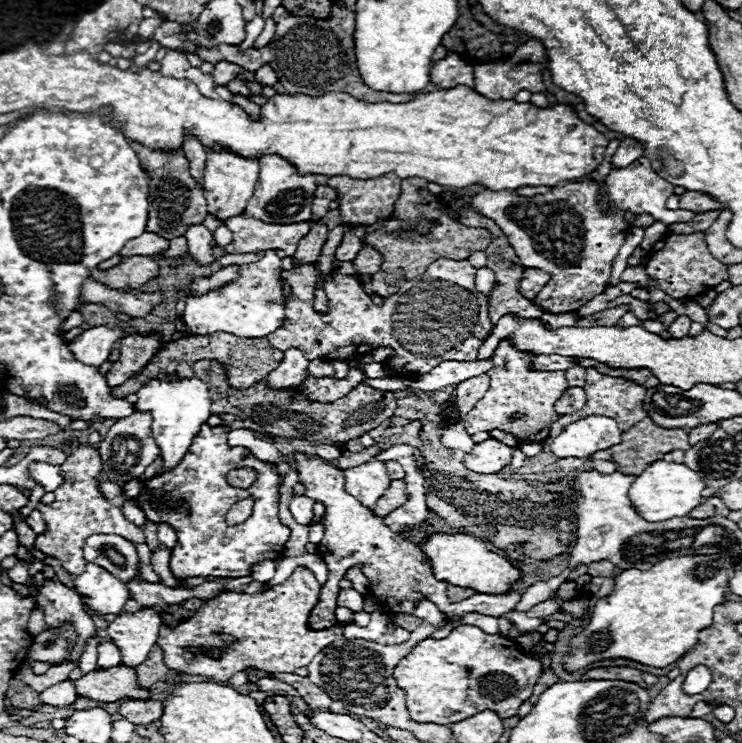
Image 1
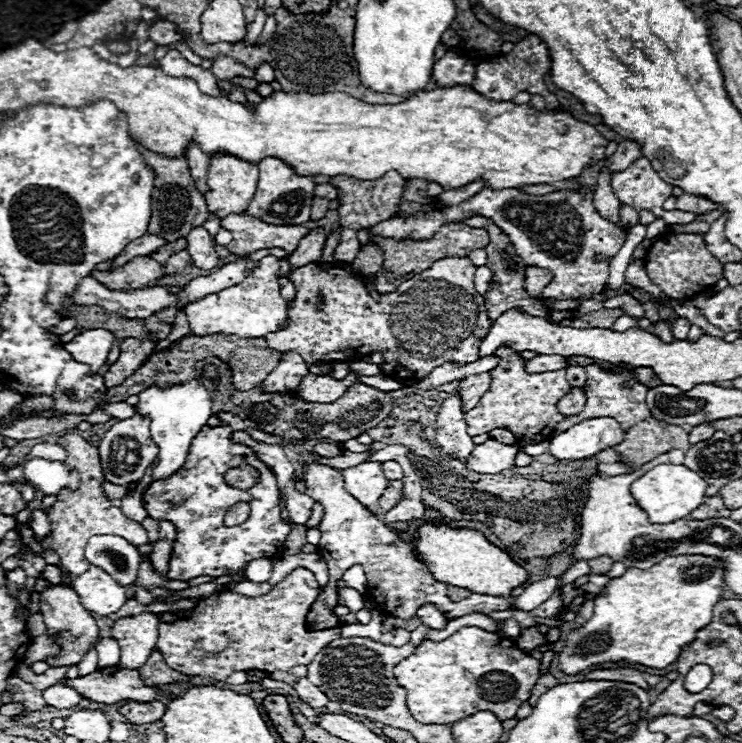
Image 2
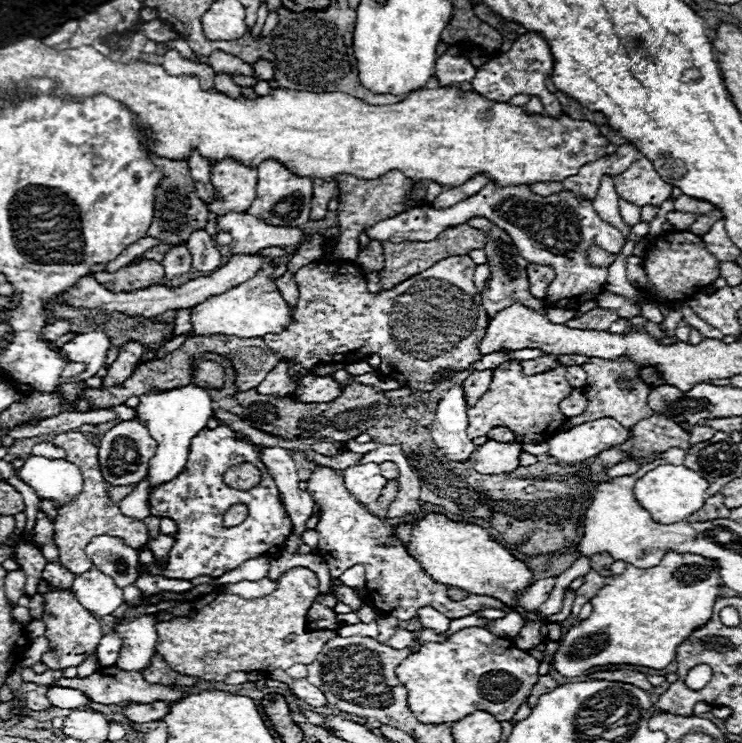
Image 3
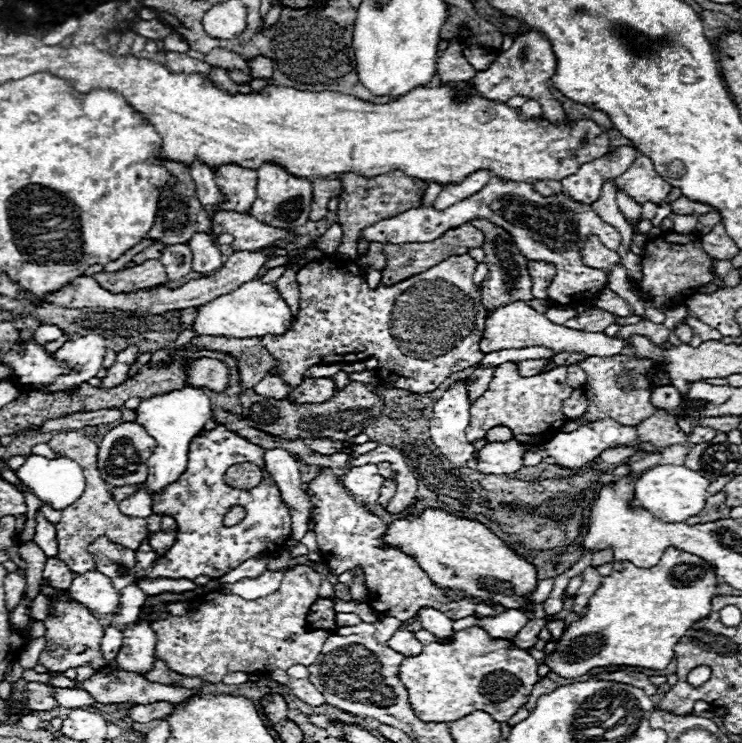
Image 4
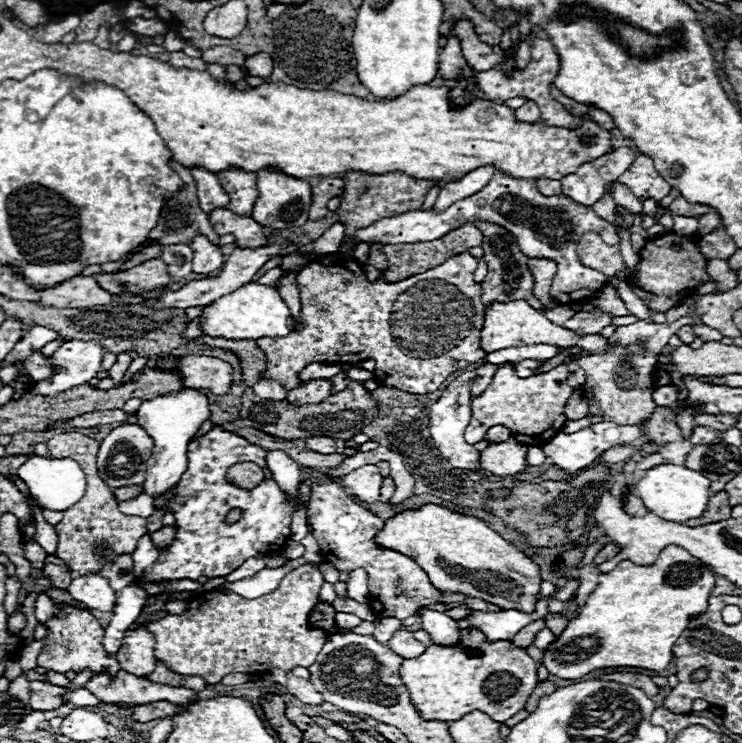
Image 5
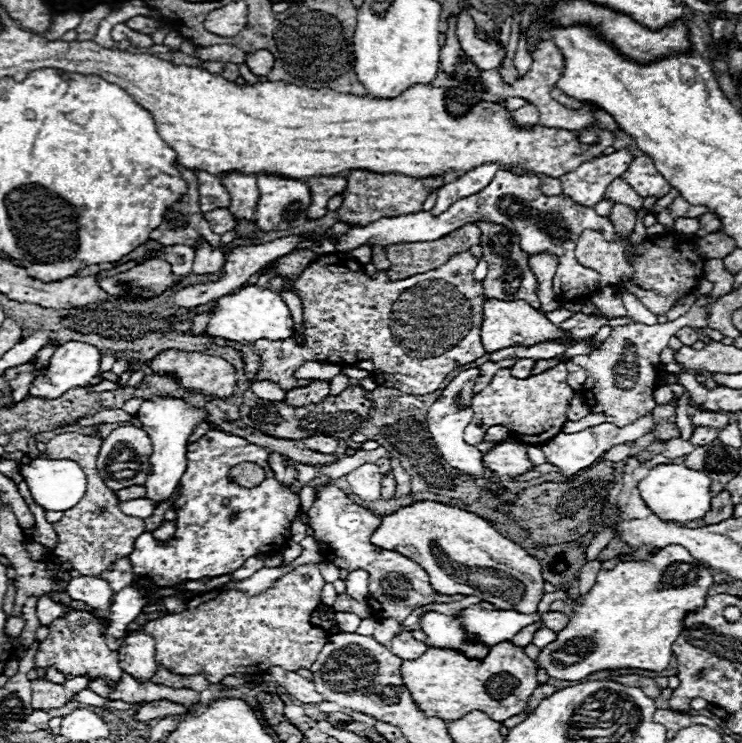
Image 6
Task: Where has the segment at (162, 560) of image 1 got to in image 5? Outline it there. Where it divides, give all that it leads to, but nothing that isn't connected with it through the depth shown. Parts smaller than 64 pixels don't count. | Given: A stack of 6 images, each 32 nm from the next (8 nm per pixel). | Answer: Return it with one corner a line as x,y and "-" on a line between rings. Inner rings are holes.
162,526
160,530
152,532
152,542
158,546
158,548
166,548
172,540
174,540
174,534
176,534
176,528
174,526

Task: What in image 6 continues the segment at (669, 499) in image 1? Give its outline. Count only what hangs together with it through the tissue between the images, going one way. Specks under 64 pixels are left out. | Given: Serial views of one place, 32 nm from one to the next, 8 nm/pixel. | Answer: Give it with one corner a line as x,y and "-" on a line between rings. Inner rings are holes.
658,464
650,468
650,472
640,480
638,490
646,506
660,518
660,520
672,520
672,522
690,522
704,518
706,512
712,508
712,492
710,492
712,480
700,472
690,470
684,464

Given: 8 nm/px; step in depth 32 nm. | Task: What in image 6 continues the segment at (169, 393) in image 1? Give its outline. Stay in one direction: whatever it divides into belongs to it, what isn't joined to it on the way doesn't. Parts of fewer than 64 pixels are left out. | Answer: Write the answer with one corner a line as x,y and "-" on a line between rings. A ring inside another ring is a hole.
188,396
188,398
156,398
144,400
142,408
138,410
138,420
142,422
144,430
148,432
154,454
152,454
152,474
146,480
146,494
154,504
162,504
172,498
184,470
186,470
186,440
192,430
204,420
206,400
202,396

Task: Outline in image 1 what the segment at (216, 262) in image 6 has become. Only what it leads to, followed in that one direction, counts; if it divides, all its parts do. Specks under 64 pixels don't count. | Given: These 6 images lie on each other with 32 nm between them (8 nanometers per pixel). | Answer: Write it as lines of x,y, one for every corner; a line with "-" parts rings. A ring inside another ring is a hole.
196,224
190,226
190,230
186,232
186,240
188,240
188,252
190,256
194,256
194,260
200,266
212,266
216,262
216,256
212,254
212,234
206,226

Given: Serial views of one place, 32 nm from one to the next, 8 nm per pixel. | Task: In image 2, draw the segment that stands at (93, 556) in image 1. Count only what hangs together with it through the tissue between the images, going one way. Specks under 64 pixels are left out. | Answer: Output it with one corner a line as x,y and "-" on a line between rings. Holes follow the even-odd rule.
96,535
86,544
86,558
98,568
104,568
118,584
132,584
138,574
140,554
124,538
114,535

